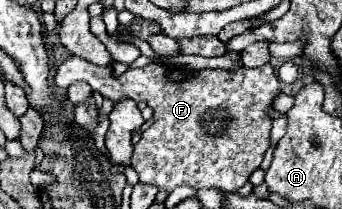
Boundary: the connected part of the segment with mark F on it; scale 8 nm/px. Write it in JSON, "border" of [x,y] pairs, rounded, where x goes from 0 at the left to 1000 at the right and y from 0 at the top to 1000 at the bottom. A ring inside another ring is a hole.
{"border":[[[205,268],[164,344],[158,411],[199,421],[211,392],[246,383],[269,411],[275,440],[292,440],[298,469],[327,488],[351,488],[368,469],[421,478],[444,526],[444,603],[415,632],[404,689],[392,689],[386,804],[404,823],[415,880],[450,880],[468,909],[503,919],[520,890],[561,890],[585,900],[637,900],[649,919],[690,919],[713,890],[731,833],[760,794],[772,727],[784,718],[784,651],[795,612],[795,488],[825,440],[819,383],[801,354],[789,306],[754,325],[696,325],[696,335],[526,335],[503,306],[480,297],[439,297],[415,325],[374,325],[351,373],[333,364],[327,325],[298,325],[281,306],[251,297],[246,278]]]}

